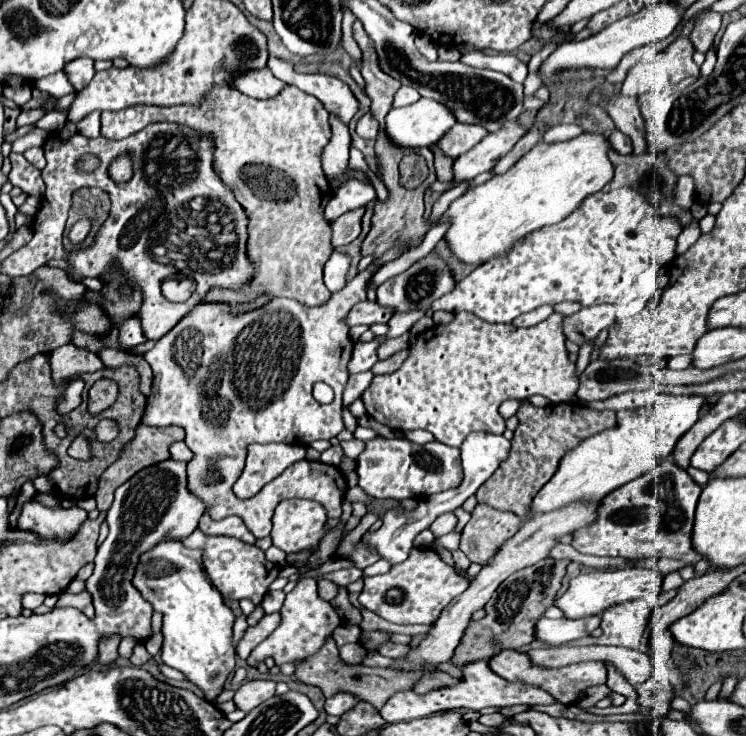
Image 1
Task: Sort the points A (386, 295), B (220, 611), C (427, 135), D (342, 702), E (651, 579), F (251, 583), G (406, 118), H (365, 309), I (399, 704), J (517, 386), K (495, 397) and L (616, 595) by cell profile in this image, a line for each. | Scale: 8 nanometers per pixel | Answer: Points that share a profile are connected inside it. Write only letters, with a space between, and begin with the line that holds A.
A
B
C G
D
E L
F
H
I
J K

